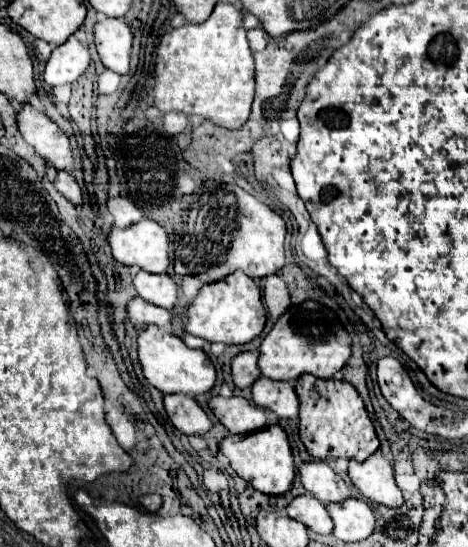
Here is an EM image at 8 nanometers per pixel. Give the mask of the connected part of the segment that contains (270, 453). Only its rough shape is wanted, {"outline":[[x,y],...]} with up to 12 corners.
{"outline":[[280,425],[228,435],[218,449],[266,495],[286,493],[294,459]]}

